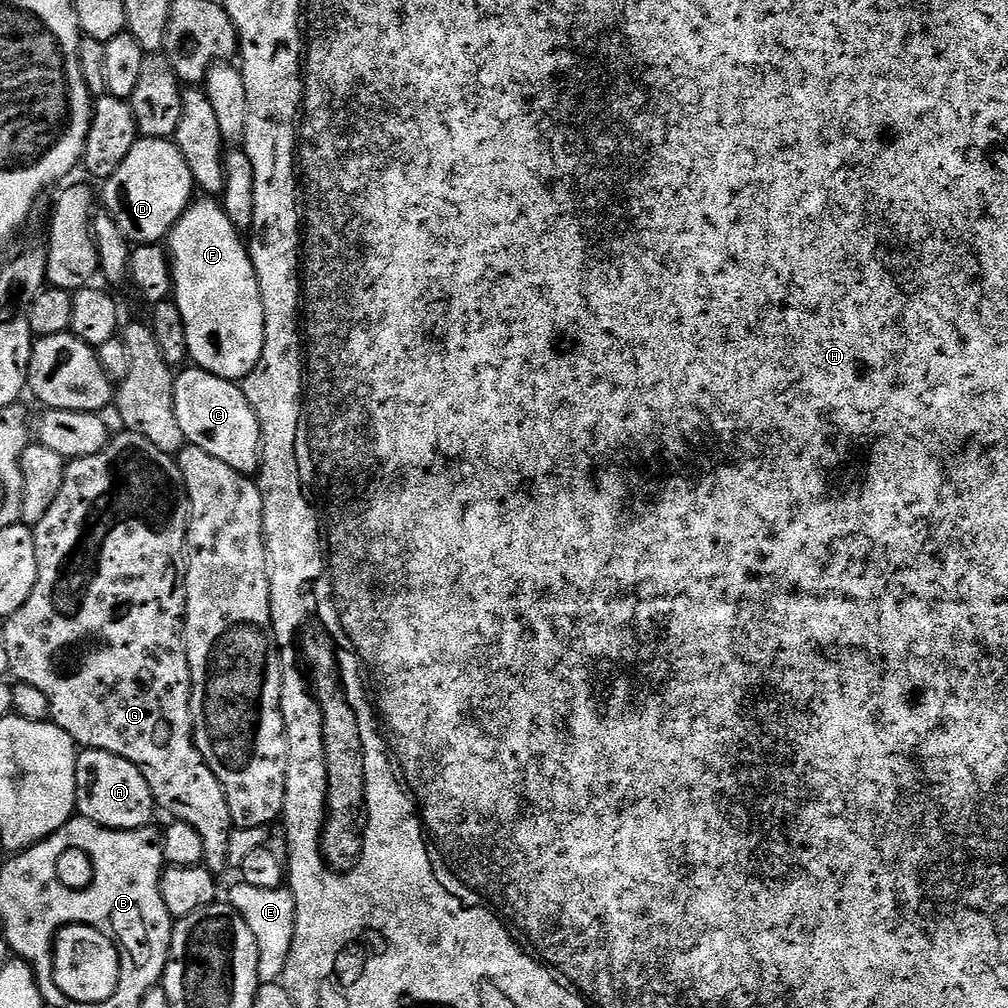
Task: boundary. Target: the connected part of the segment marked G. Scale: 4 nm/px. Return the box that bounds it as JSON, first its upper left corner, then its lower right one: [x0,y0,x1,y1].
[2,430,234,874]

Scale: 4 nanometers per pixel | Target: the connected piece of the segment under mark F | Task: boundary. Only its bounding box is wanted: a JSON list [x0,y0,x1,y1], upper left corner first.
[166,198,264,381]

